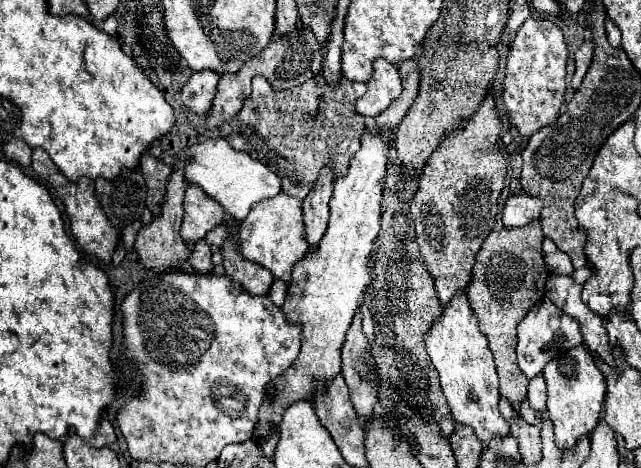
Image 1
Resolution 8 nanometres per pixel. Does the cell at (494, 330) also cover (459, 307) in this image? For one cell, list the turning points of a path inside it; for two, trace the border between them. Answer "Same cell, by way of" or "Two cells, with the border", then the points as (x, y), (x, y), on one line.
Two cells, with the border (466, 290), (471, 309), (479, 319), (480, 329), (489, 341), (489, 348), (492, 352), (499, 377), (501, 397)

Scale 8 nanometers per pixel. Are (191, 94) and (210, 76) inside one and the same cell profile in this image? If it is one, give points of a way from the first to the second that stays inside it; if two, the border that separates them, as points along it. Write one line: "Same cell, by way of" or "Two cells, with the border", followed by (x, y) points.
Same cell, by way of (193, 87)

